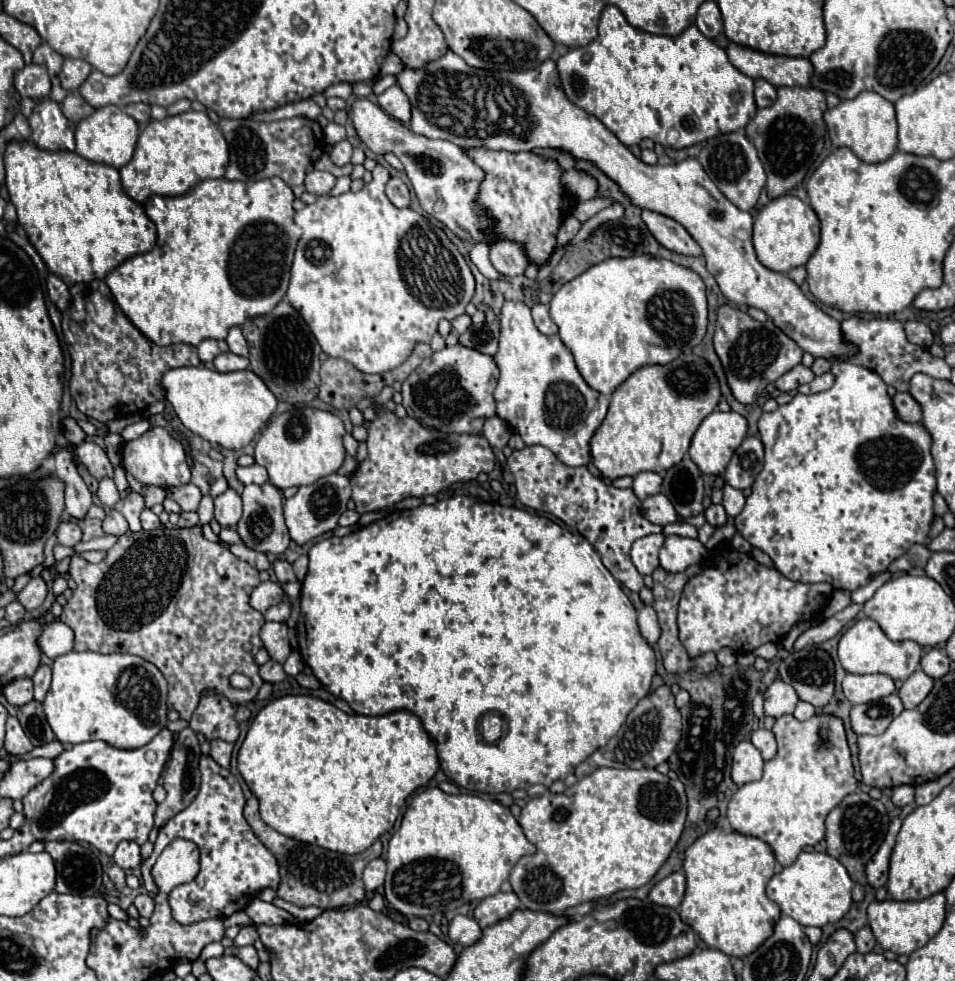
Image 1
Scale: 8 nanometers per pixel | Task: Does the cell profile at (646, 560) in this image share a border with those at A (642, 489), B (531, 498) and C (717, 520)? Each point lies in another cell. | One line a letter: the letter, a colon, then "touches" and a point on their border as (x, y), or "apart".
A: apart
B: touches (630, 551)
C: apart

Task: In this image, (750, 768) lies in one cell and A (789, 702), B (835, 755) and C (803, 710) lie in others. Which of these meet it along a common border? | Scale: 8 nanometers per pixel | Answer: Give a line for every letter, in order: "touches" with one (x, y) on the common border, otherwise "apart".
A: apart
B: touches (755, 780)
C: apart

